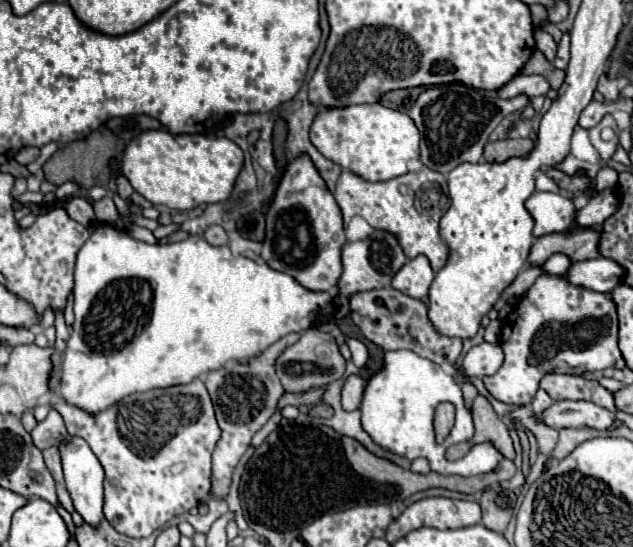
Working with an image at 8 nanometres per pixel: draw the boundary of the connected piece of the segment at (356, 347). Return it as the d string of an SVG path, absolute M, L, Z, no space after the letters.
M347 339L347 345L349 345L349 349L351 349L351 361L361 369L365 363L367 363L367 359L369 359L369 353L367 353L367 347L361 343L361 341L357 341L357 339Z

